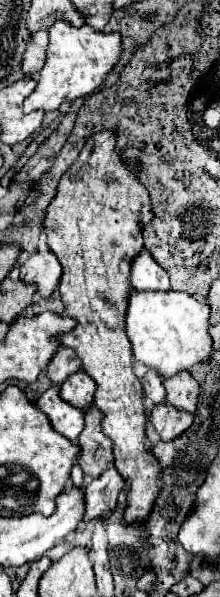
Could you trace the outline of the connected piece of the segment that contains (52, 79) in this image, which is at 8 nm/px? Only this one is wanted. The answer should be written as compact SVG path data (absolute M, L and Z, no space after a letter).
M56 22L50 28L50 44L48 44L48 58L44 68L38 72L38 84L30 98L24 100L22 110L28 114L32 110L58 110L62 102L76 100L80 96L92 94L106 78L106 74L114 68L122 54L120 34L102 34L90 30L90 26L72 28L66 22Z

